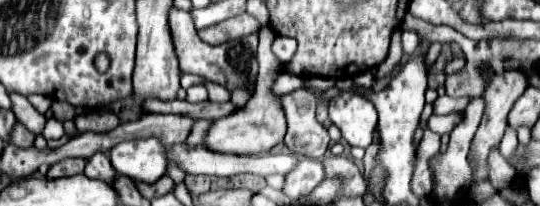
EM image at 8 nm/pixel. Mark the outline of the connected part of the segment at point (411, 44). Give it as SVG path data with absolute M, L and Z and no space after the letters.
M403 29L403 31L401 31L401 45L403 45L403 55L405 55L405 57L413 55L415 49L417 49L417 33Z

